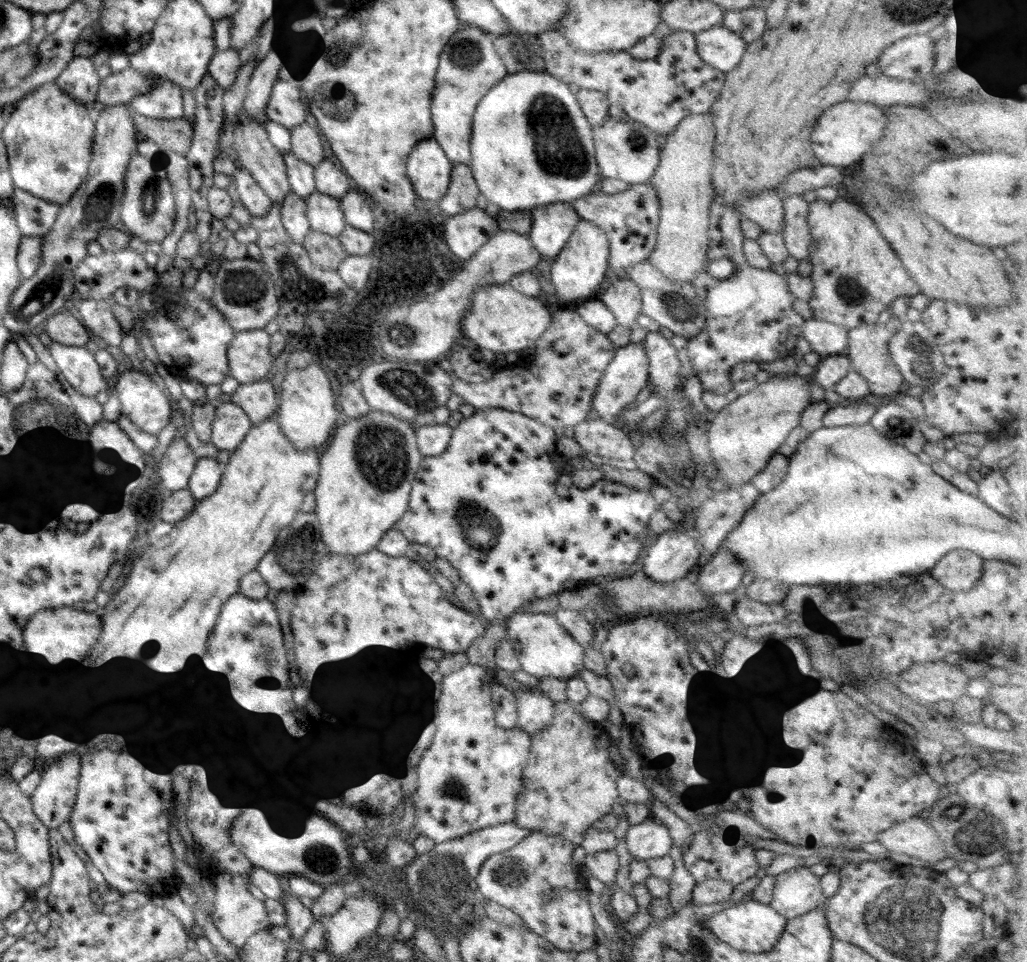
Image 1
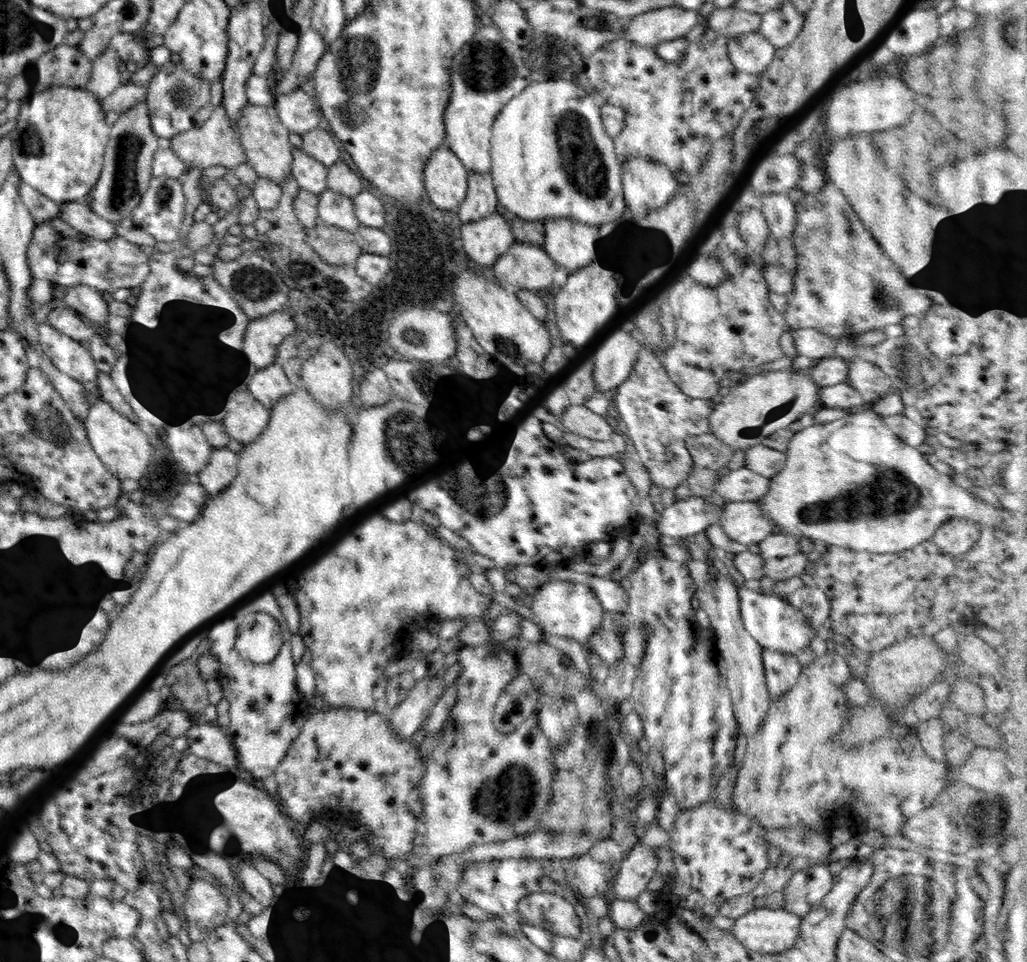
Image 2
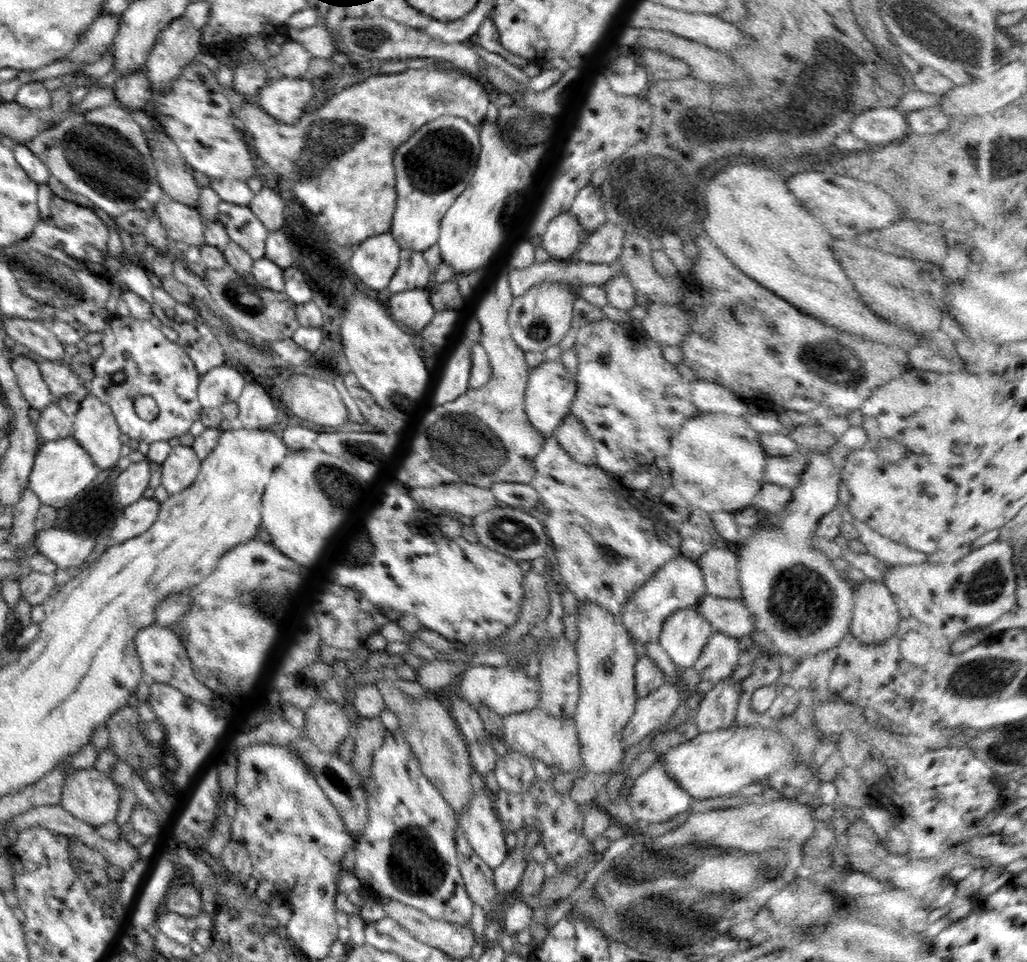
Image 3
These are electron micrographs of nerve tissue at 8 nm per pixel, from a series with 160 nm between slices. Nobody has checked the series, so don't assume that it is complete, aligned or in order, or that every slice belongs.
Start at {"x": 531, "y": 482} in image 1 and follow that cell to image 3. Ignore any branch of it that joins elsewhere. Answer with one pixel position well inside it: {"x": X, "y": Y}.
{"x": 368, "y": 536}

